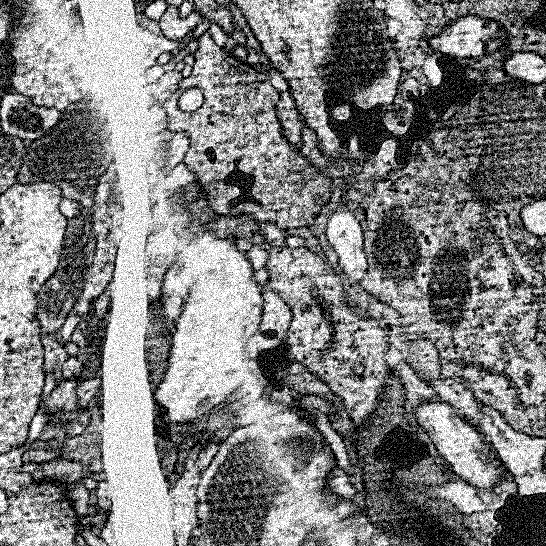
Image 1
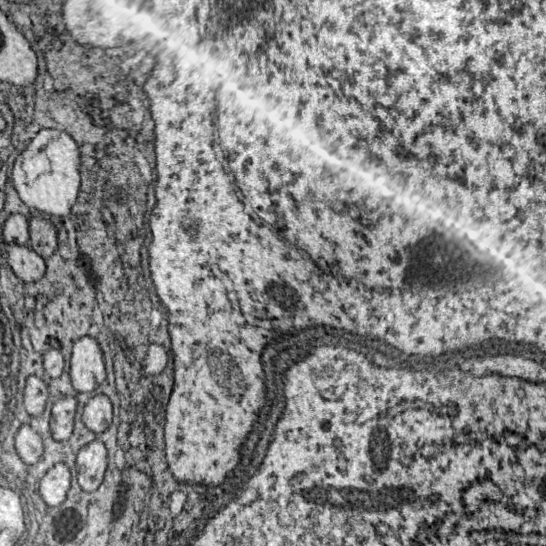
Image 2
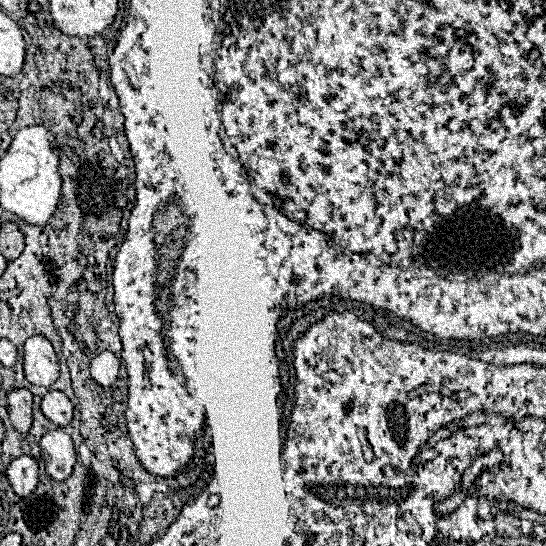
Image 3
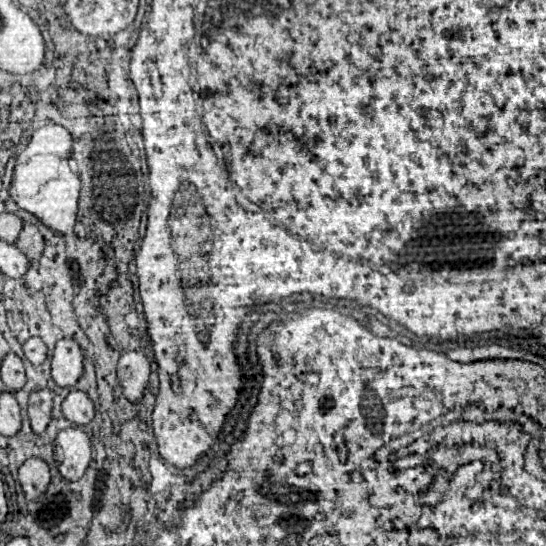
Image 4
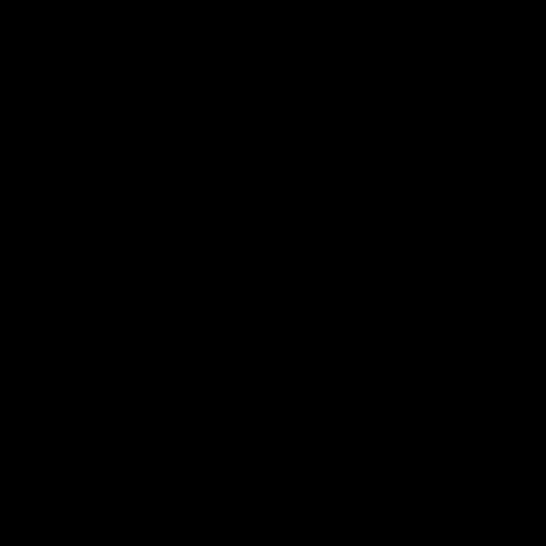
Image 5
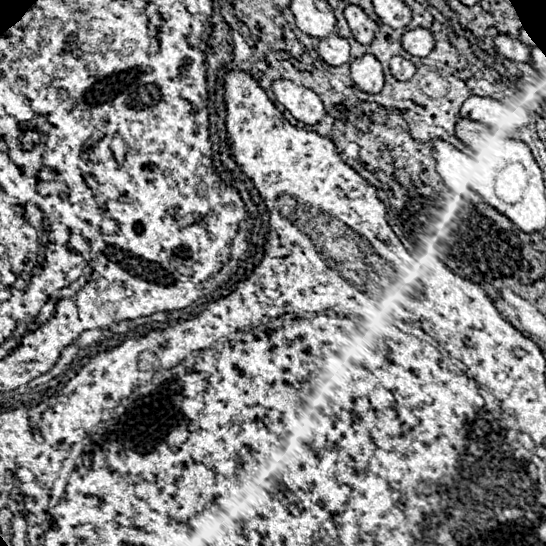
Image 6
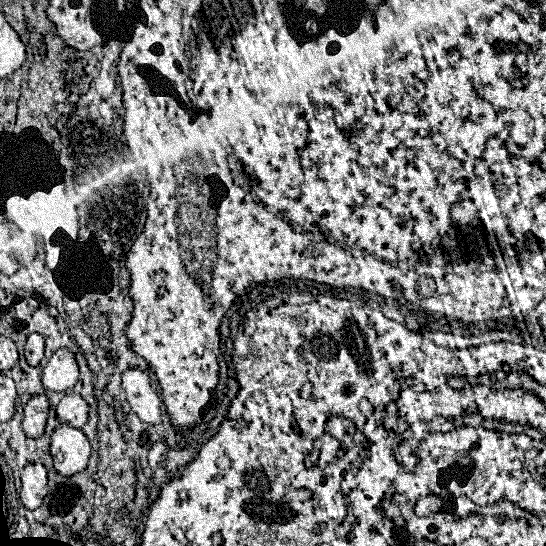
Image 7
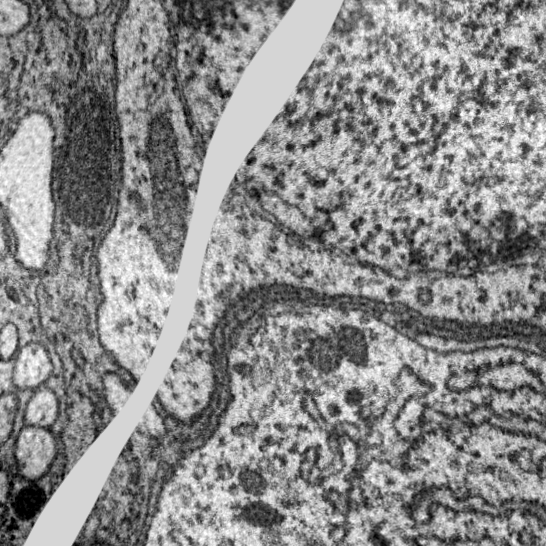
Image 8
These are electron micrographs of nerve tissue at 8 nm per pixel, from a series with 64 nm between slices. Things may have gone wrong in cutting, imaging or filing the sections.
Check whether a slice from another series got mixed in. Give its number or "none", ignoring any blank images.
1

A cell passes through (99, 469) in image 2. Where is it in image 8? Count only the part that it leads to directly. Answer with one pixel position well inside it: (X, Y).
(35, 449)

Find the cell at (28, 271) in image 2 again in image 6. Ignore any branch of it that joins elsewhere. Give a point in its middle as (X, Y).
(481, 109)

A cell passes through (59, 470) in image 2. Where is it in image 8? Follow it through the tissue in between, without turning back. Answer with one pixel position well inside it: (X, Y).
(0, 483)

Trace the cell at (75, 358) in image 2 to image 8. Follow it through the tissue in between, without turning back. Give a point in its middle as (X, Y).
(33, 369)

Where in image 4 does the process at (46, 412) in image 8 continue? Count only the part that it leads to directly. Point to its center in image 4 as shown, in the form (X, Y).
(79, 407)

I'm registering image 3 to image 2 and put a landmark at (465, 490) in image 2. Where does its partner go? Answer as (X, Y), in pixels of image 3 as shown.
(474, 474)

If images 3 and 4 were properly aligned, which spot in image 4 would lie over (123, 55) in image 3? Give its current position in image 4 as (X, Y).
(145, 53)

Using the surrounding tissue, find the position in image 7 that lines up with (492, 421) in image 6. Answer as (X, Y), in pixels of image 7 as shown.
(200, 33)

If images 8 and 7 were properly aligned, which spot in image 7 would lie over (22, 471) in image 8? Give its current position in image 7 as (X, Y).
(56, 468)

